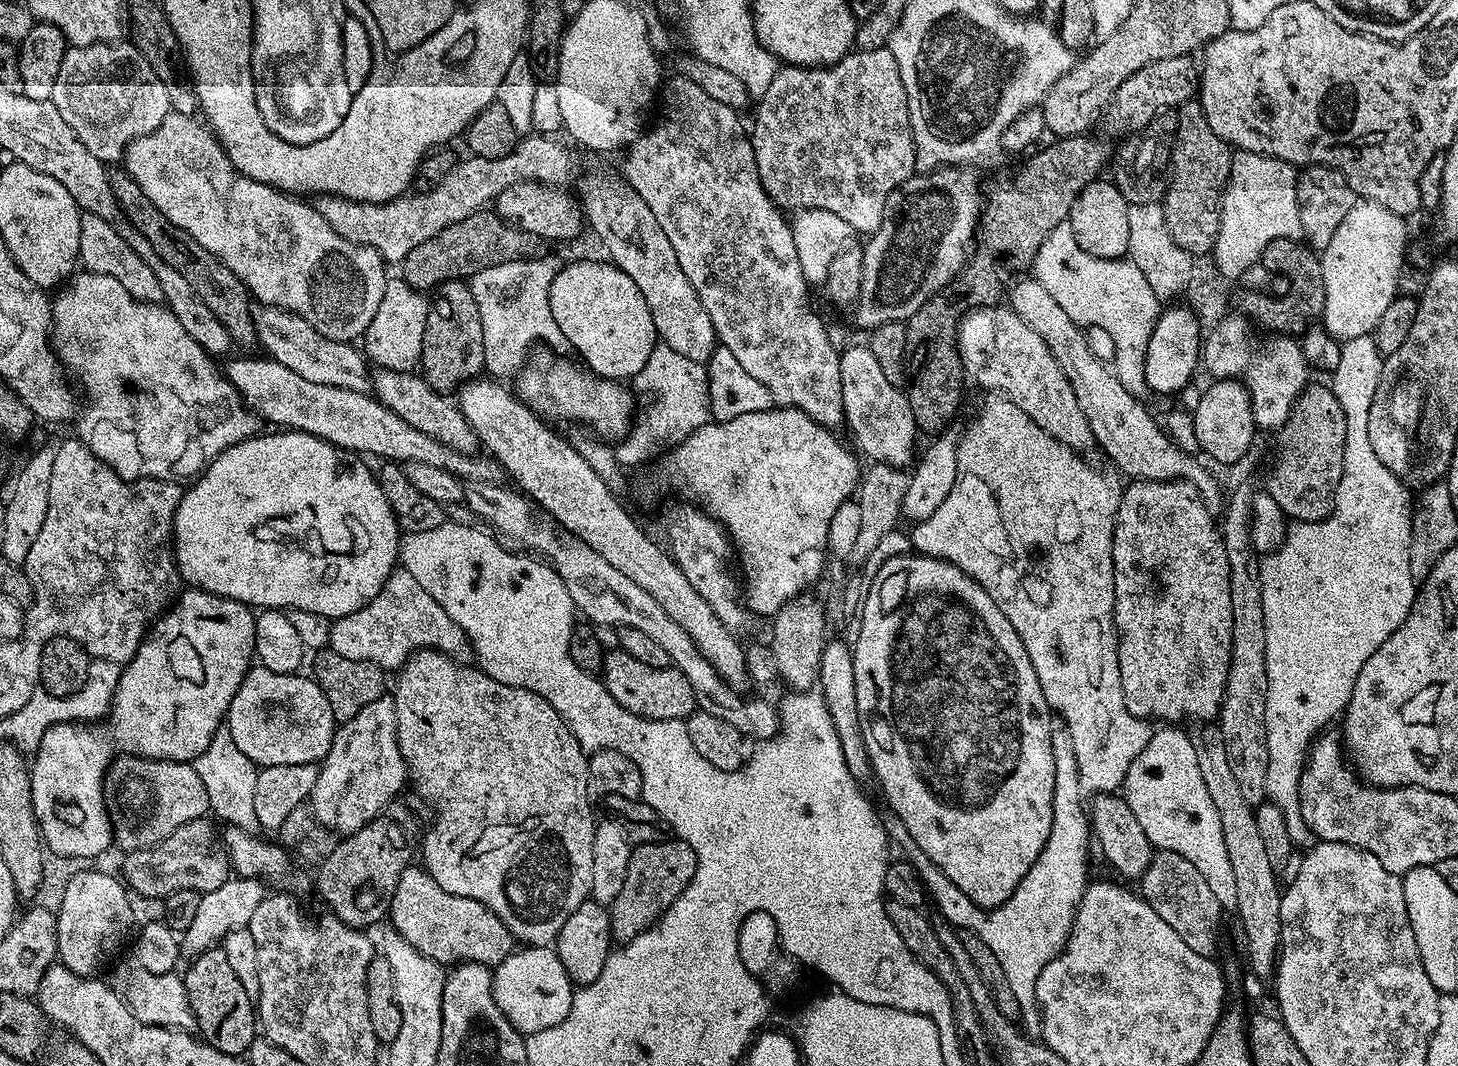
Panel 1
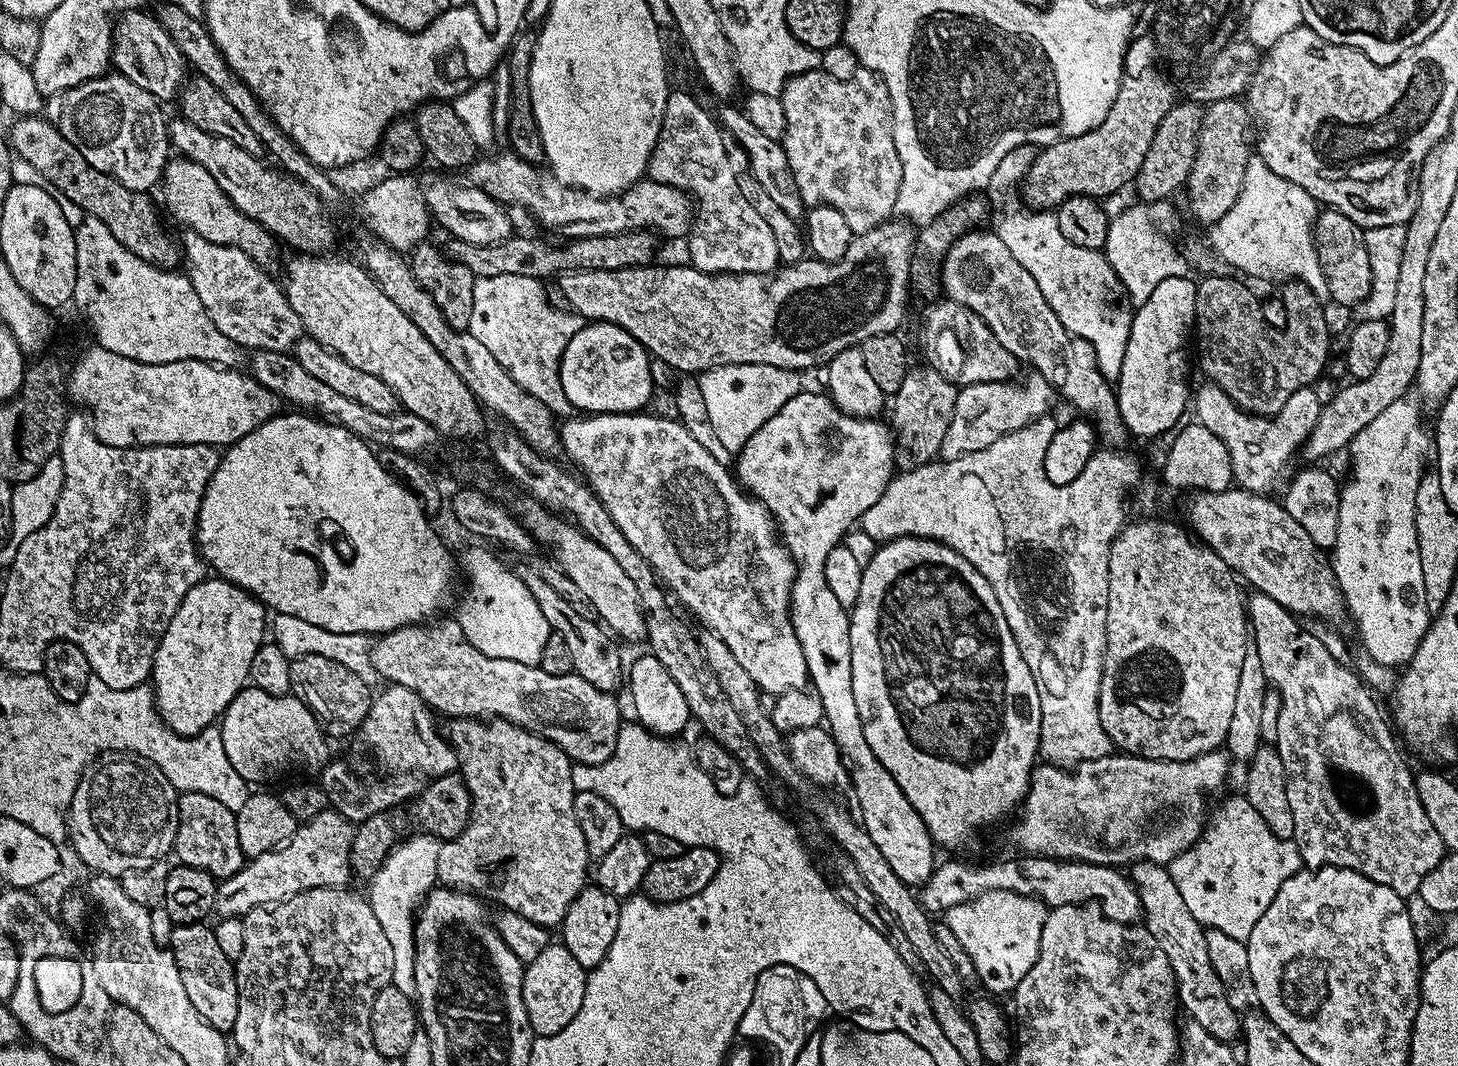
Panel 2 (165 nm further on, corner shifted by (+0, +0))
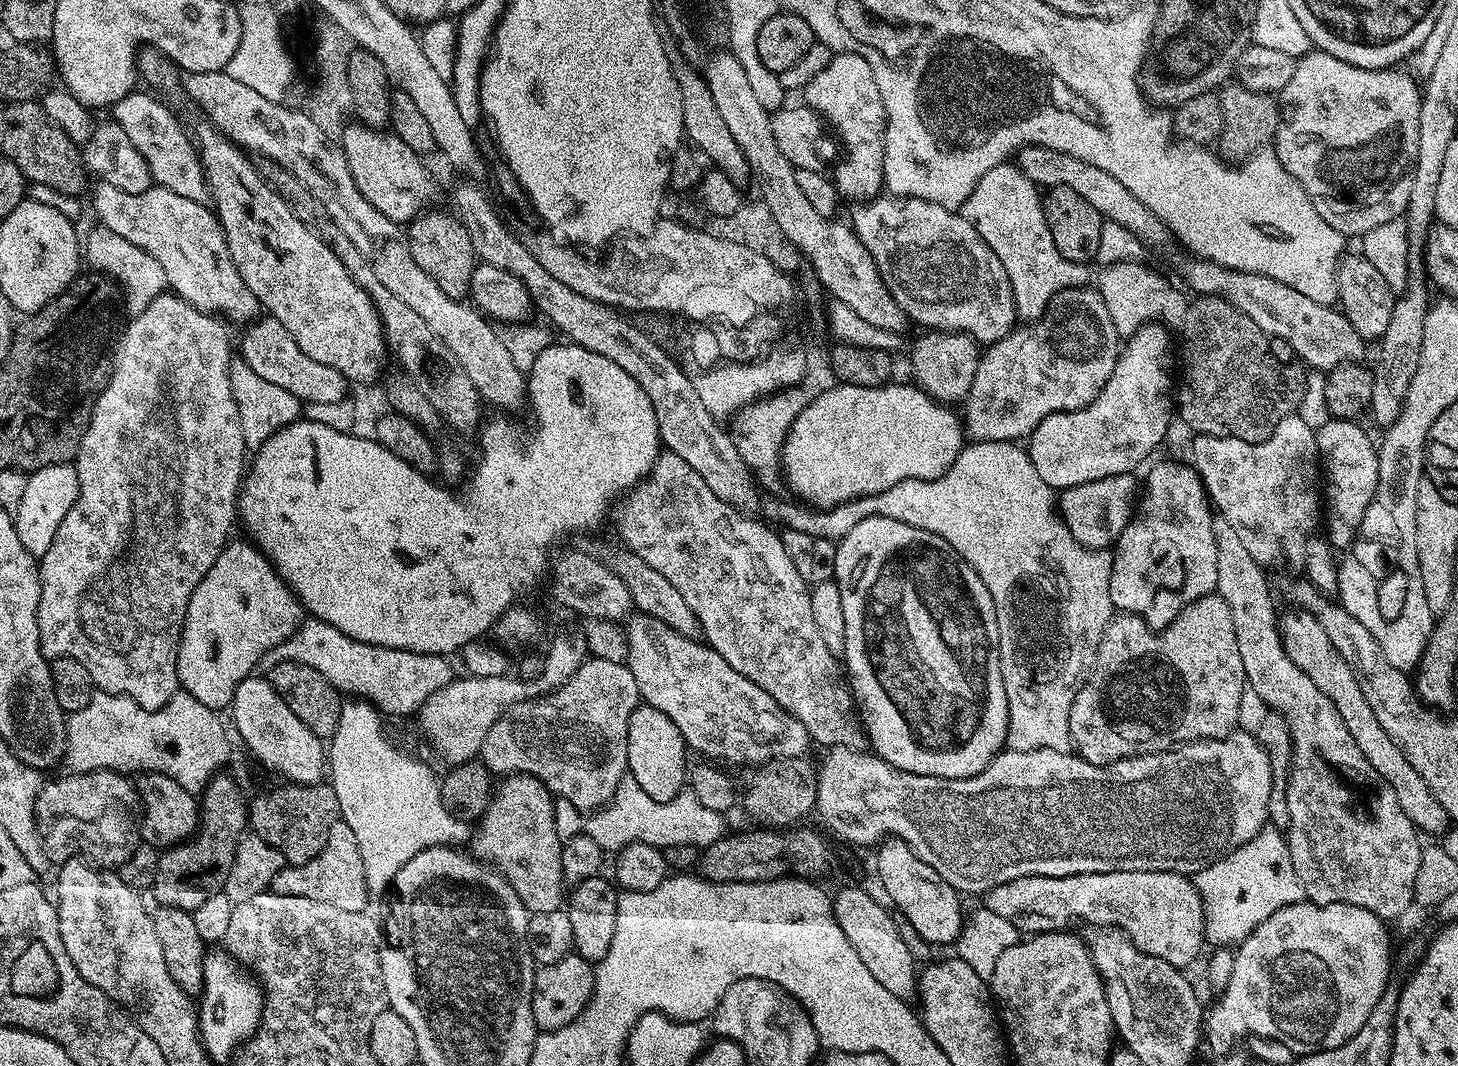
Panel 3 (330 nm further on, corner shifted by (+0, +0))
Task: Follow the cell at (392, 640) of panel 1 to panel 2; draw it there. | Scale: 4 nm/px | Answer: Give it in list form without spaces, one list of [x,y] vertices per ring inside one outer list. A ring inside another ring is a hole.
[[[439,620],[407,624],[393,632],[377,635],[371,641],[372,662],[377,677],[381,681],[388,680],[384,682],[389,685],[397,684],[406,686],[406,690],[414,690],[429,708],[437,713],[445,712],[445,717],[508,720],[527,732],[536,732],[562,749],[568,759],[577,765],[595,766],[611,758],[622,723],[620,704],[613,693],[598,690],[598,686],[590,686],[590,682],[573,671],[567,672],[565,676],[546,674],[546,670],[535,664],[514,662],[510,658],[490,658],[470,646],[457,620]]]

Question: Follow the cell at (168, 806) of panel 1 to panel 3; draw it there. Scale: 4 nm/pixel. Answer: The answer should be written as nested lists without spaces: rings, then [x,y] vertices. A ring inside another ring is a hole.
[[[108,768],[67,775],[61,780],[52,780],[49,784],[47,781],[36,799],[36,829],[49,863],[59,866],[73,858],[87,858],[108,870],[126,863],[135,854],[142,840],[135,783],[127,775],[111,772]]]

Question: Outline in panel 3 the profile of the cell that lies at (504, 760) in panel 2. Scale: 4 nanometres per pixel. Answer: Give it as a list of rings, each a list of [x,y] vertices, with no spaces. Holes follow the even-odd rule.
[[[508,774],[499,781],[498,787],[493,791],[488,808],[480,817],[470,836],[470,852],[477,860],[491,864],[496,871],[502,873],[514,886],[514,894],[522,898],[529,913],[549,912],[561,907],[566,900],[566,885],[562,874],[562,858],[560,849],[562,837],[556,829],[556,800],[547,786],[534,776],[523,774]]]

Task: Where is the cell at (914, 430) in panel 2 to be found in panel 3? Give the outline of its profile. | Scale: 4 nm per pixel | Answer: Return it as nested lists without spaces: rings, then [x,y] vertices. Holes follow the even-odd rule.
[[[928,330],[912,344],[912,376],[917,388],[921,388],[931,400],[939,400],[945,406],[956,406],[967,400],[970,386],[974,386],[974,374],[982,355],[981,345],[966,332]]]

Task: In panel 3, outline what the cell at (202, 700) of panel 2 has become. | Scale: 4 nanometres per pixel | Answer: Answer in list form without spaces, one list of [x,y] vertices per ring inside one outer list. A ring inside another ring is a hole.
[[[229,539],[221,548],[214,566],[206,570],[206,578],[202,578],[194,594],[190,594],[190,606],[186,610],[178,646],[180,688],[198,698],[202,706],[217,710],[227,709],[231,705],[234,690],[238,690],[240,683],[257,671],[262,656],[295,634],[306,616],[304,605],[277,574],[272,561],[255,544],[244,540]]]

